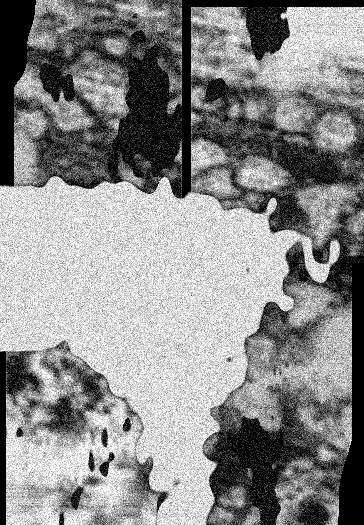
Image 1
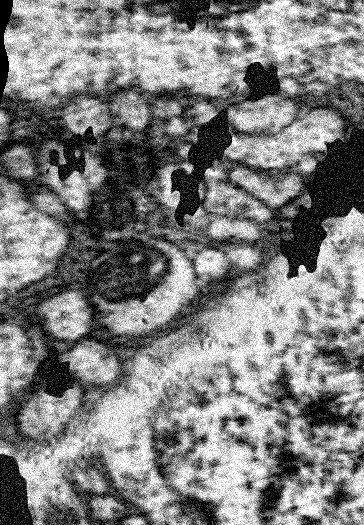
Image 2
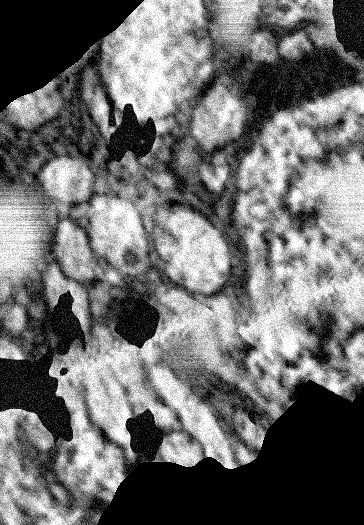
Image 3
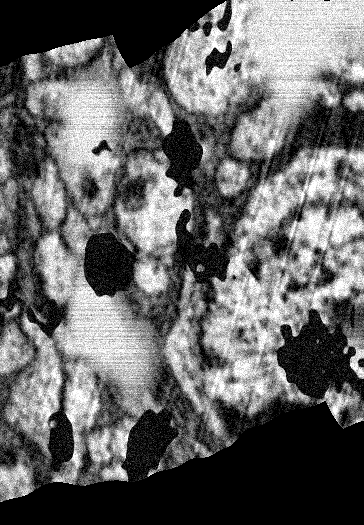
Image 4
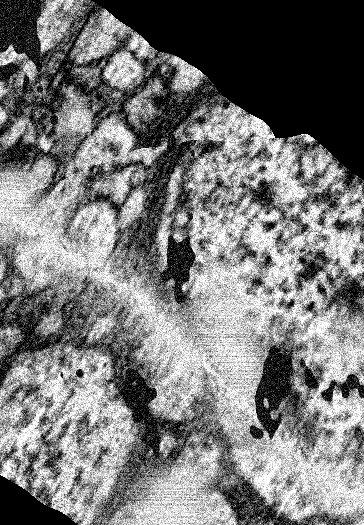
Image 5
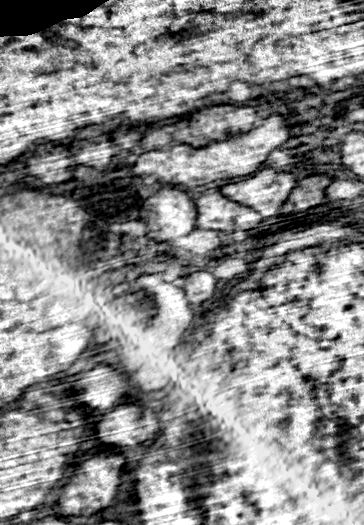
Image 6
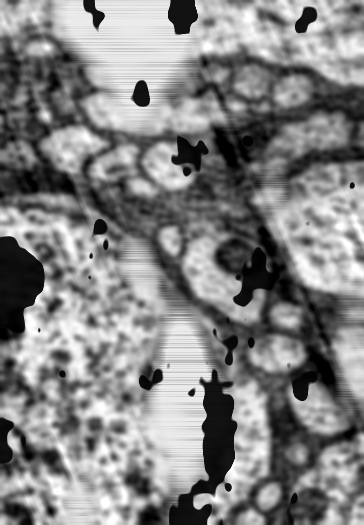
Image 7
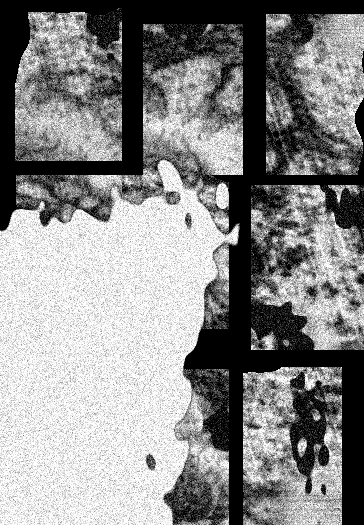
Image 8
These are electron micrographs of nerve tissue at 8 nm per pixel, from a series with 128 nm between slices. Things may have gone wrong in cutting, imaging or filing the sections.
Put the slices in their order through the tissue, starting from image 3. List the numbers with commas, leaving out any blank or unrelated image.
3, 4, 1, 8, 2, 6, 7, 5

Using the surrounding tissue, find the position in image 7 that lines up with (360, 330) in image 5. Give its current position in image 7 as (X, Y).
(81, 438)

